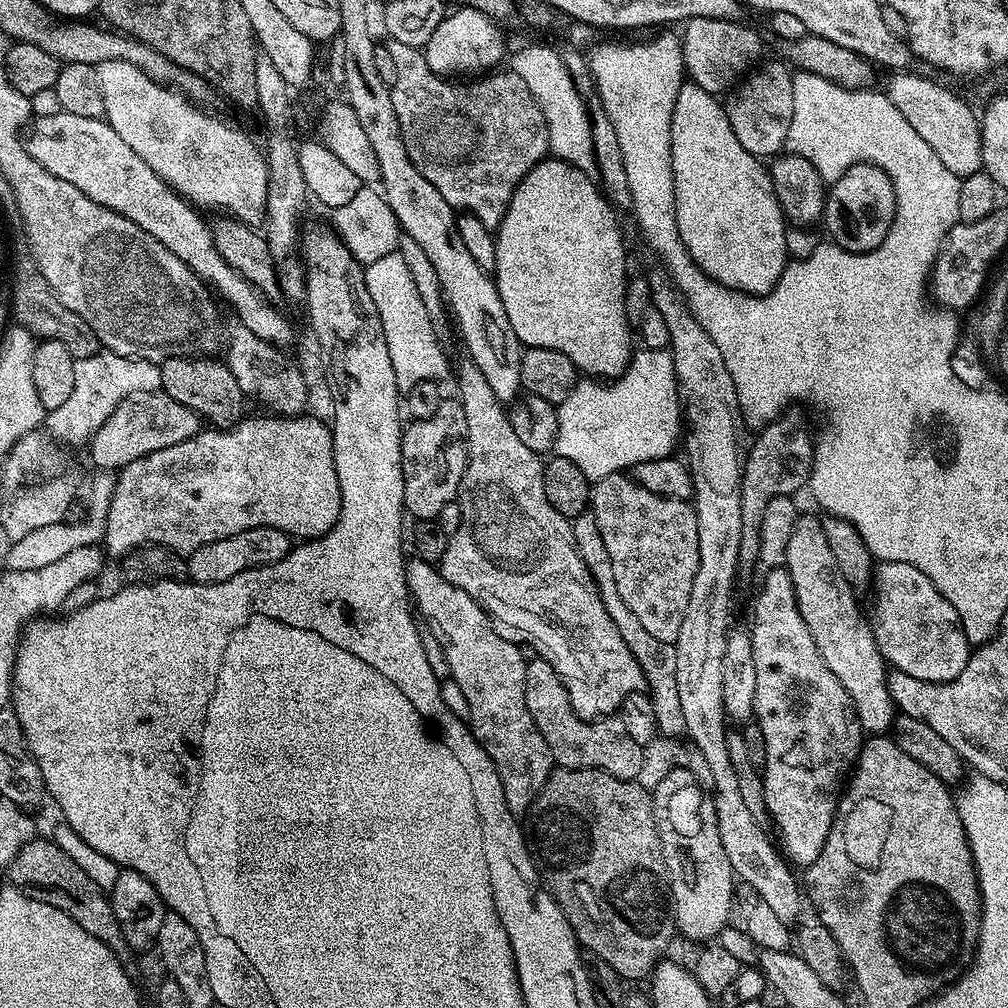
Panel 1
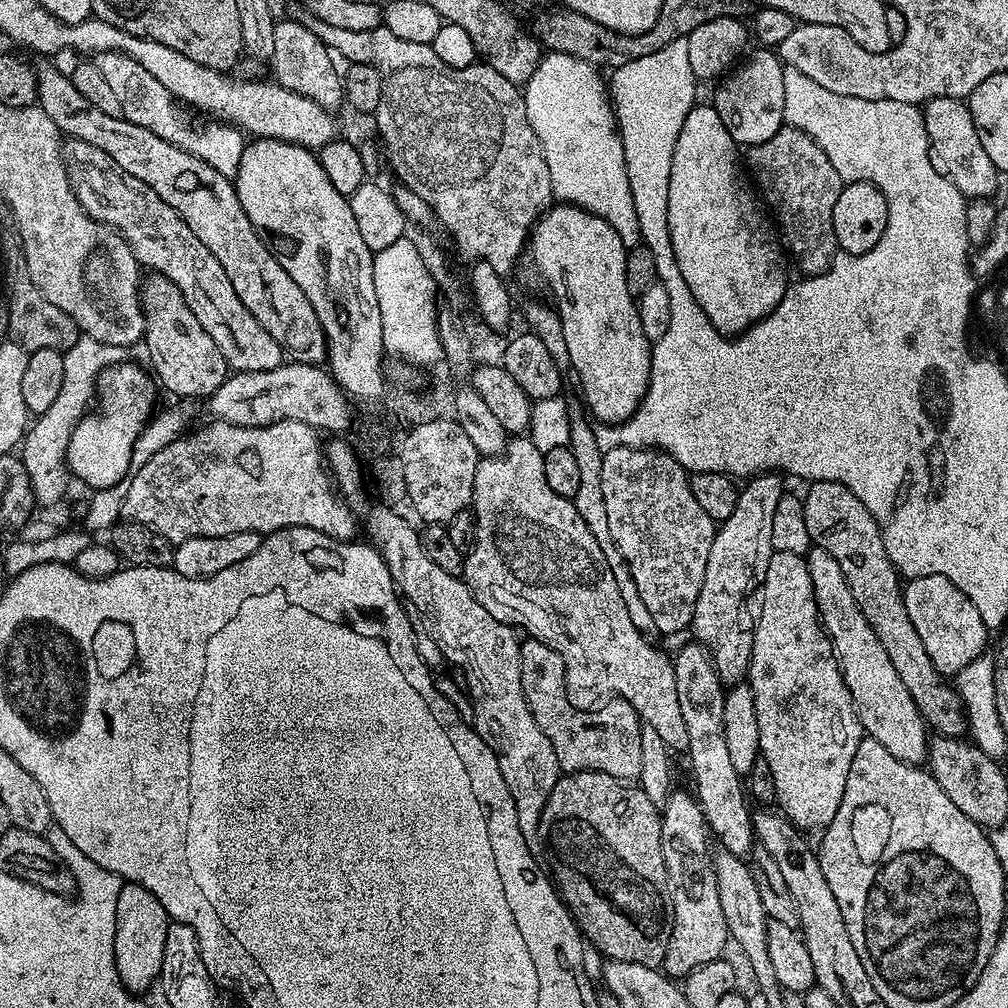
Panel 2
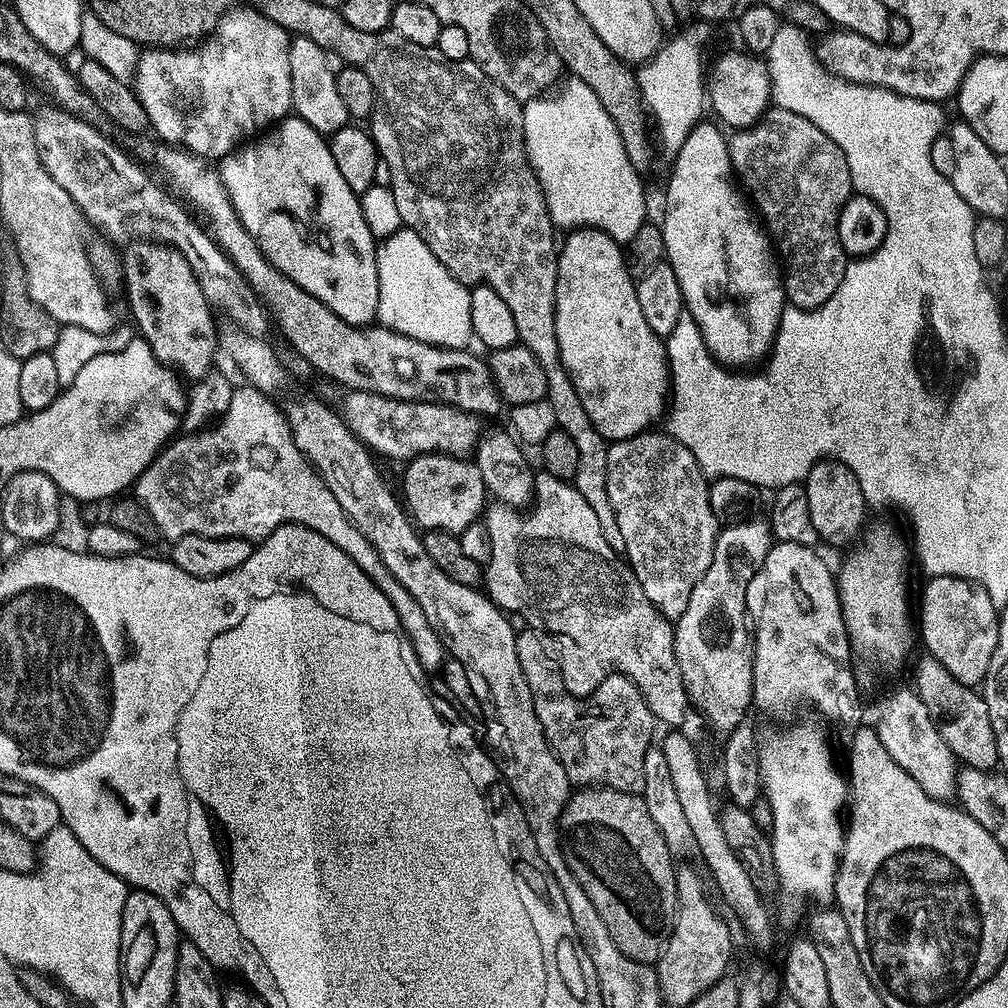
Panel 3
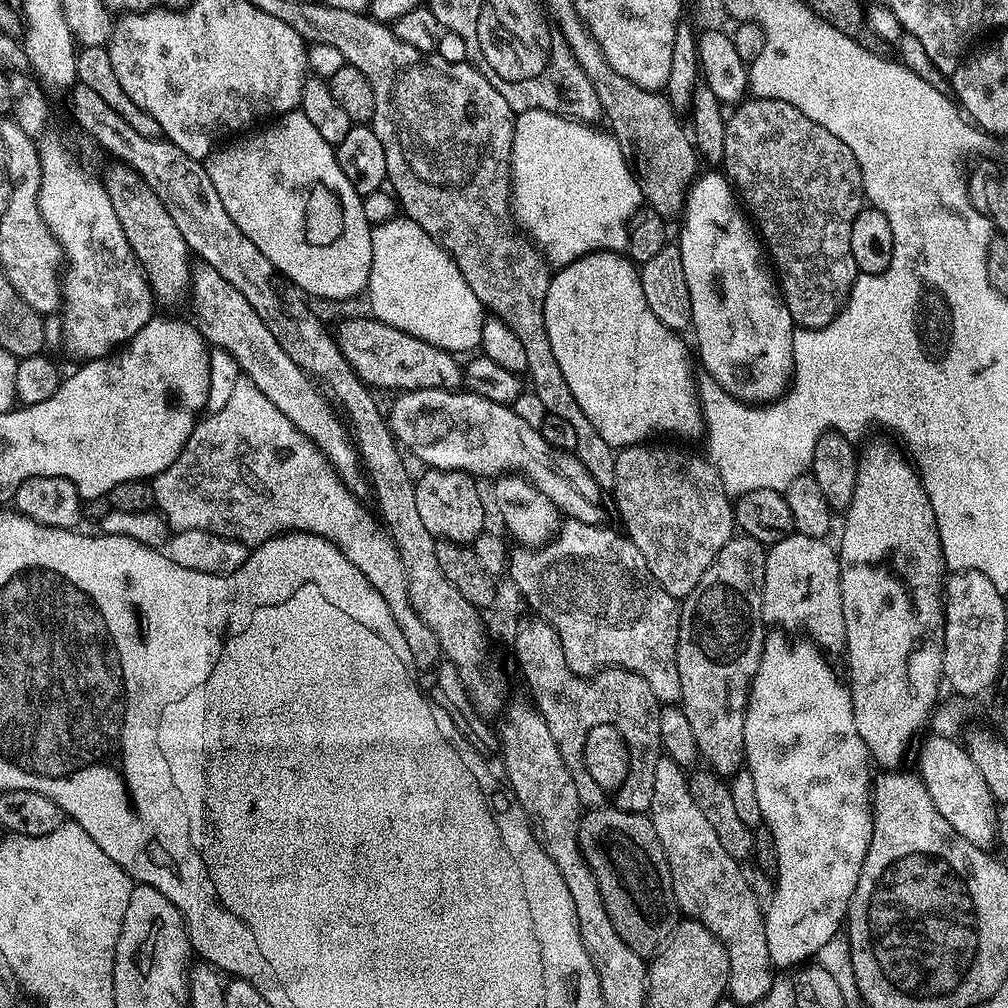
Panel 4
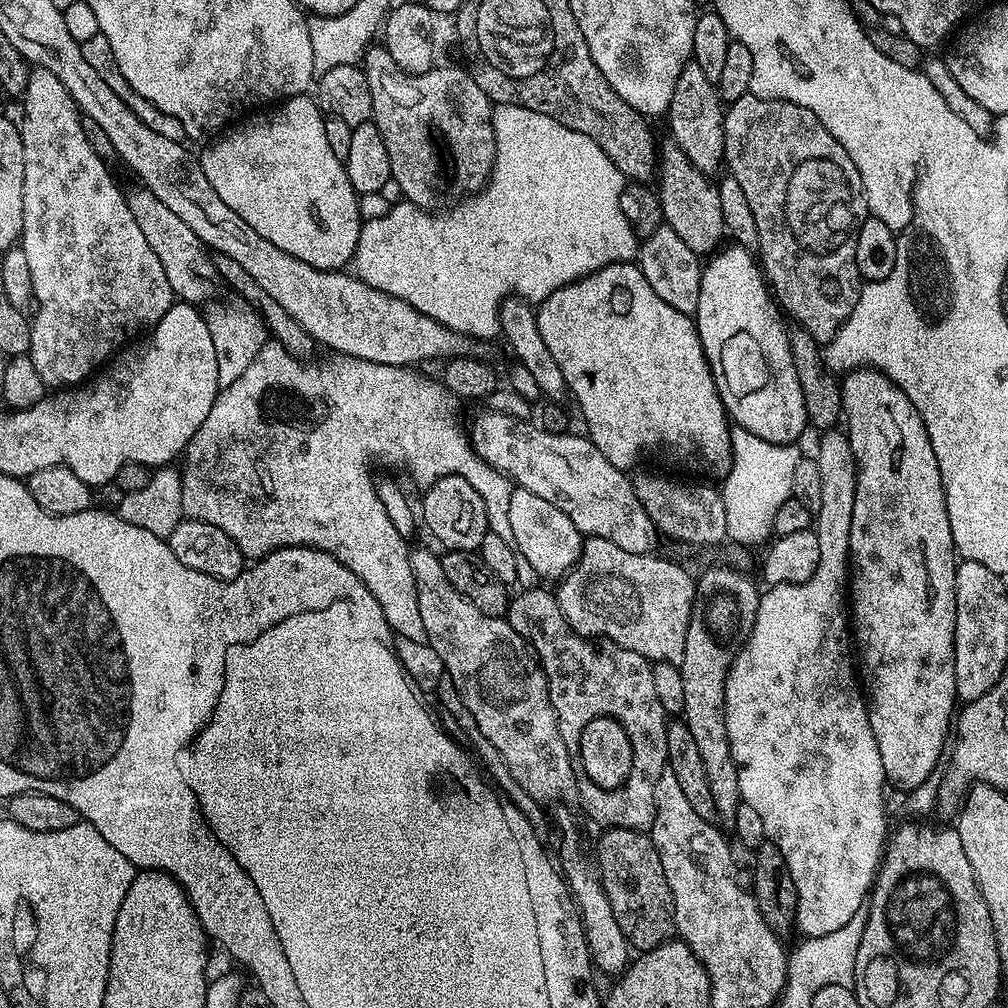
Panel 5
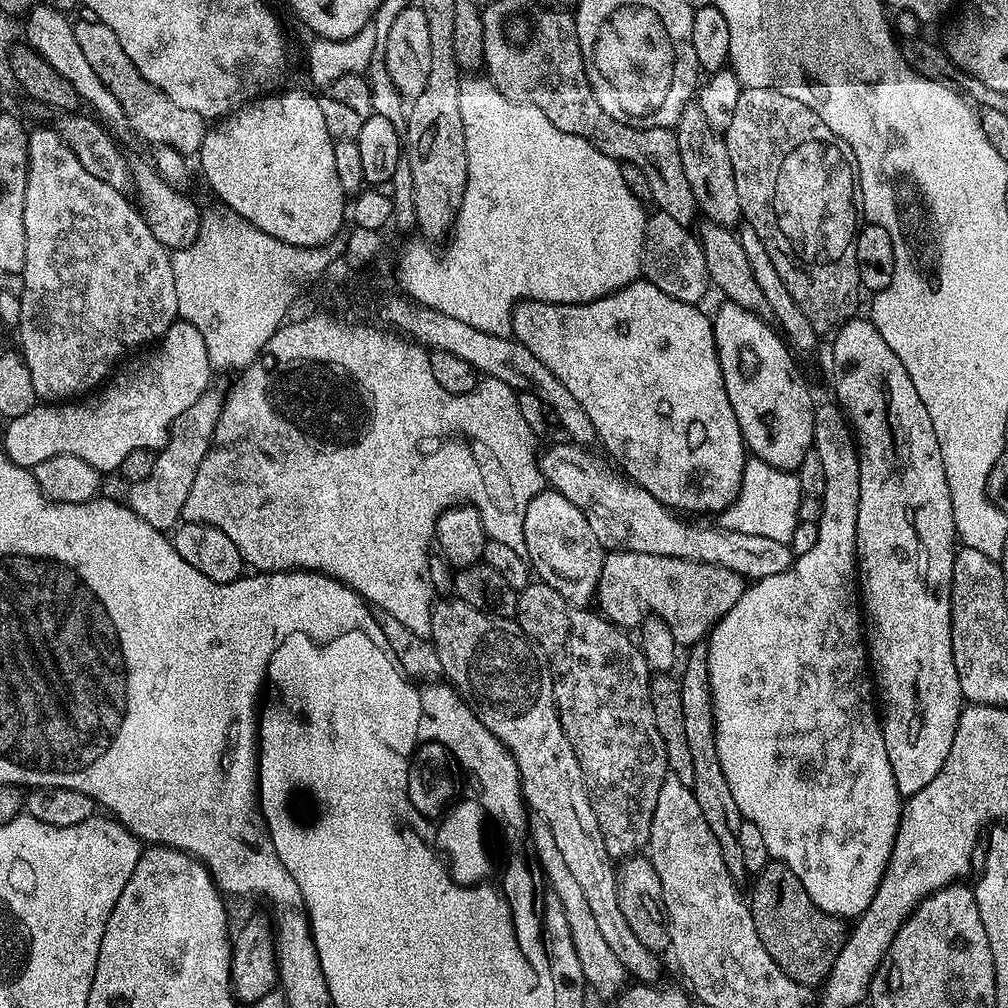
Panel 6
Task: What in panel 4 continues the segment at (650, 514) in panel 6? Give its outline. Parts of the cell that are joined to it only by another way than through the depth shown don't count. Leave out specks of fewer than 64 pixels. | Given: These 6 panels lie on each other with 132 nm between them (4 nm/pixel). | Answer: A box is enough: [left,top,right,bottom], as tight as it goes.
[386,388,606,525]

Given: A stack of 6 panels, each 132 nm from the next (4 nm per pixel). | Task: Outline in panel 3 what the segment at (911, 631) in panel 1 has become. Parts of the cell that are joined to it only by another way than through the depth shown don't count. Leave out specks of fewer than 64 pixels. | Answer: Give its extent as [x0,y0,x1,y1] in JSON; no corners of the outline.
[918,576,1000,685]

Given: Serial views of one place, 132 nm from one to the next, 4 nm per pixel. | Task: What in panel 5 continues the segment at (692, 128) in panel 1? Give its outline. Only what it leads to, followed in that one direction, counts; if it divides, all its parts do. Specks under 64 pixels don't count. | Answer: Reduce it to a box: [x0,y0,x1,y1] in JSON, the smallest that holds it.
[694,242,810,444]

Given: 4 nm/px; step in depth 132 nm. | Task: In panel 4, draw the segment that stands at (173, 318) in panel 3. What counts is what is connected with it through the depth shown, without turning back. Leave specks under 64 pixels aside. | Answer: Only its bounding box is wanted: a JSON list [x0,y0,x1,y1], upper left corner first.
[102,163,190,300]

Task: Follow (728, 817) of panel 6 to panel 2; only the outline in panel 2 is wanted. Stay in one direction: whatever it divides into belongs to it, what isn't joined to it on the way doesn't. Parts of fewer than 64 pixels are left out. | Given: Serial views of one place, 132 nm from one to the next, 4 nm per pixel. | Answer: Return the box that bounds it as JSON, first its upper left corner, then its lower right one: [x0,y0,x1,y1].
[690,470,786,685]

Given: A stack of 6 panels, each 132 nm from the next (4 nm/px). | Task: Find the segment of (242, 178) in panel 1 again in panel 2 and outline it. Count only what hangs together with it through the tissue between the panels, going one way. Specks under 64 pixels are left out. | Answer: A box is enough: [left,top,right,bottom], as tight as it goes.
[94,52,246,178]

